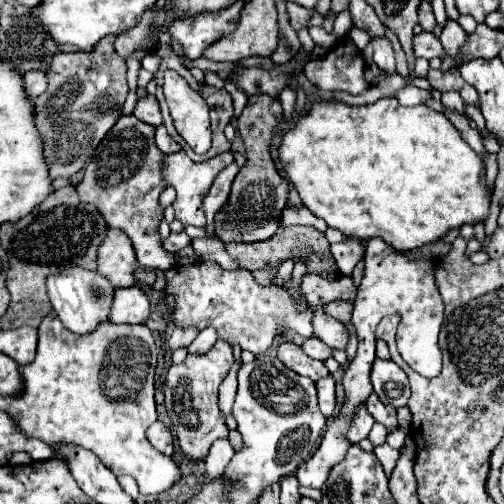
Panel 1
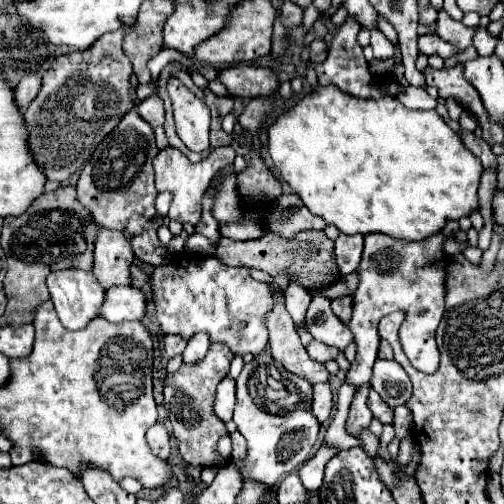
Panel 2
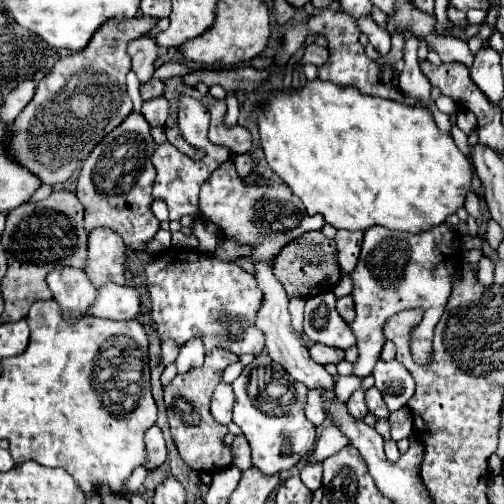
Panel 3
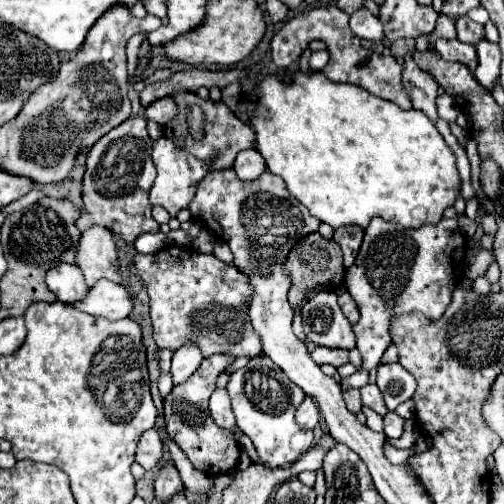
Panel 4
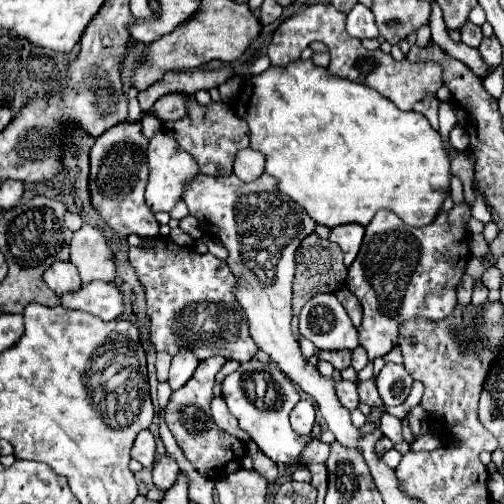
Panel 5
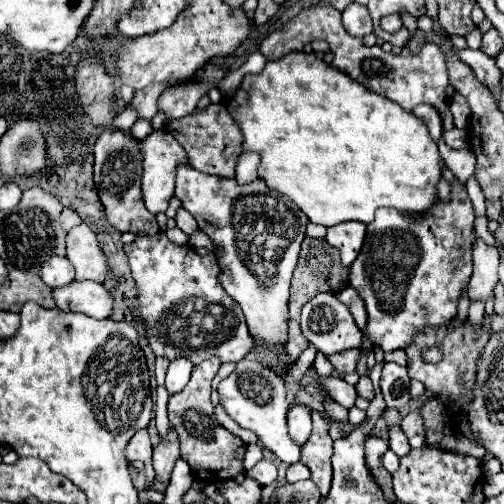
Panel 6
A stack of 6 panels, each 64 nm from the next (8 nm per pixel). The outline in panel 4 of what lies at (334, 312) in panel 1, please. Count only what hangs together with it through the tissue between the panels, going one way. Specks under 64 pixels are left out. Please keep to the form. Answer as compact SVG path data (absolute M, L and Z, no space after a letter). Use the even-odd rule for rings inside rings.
M342 290L342 292L338 294L338 304L340 304L342 312L346 314L346 318L348 318L352 324L356 324L356 322L360 320L360 312L358 312L358 306L356 306L354 298L352 298L352 296L350 296L346 290Z

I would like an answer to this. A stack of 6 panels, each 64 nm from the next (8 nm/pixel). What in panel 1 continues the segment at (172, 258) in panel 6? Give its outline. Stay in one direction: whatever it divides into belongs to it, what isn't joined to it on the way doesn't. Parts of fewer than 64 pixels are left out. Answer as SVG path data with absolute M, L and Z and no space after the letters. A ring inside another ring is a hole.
M198 260L186 266L174 266L164 272L166 288L160 300L162 318L166 324L174 324L178 328L206 328L212 326L220 340L230 346L240 344L242 350L252 352L254 356L264 354L276 336L276 326L286 326L288 330L312 338L312 310L298 310L292 304L292 298L286 290L278 286L262 286L254 280L254 276L244 270L224 270L216 262ZM166 298L174 298L174 306L170 310Z

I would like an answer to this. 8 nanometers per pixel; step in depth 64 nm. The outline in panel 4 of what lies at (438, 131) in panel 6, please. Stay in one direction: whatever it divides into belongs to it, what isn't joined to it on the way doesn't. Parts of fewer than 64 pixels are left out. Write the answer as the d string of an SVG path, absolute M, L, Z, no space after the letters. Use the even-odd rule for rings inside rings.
M410 54L404 56L404 84L408 84L408 92L412 92L412 104L416 110L424 112L434 124L438 120L436 114L436 90L438 84L432 80L432 76L424 74L412 60Z

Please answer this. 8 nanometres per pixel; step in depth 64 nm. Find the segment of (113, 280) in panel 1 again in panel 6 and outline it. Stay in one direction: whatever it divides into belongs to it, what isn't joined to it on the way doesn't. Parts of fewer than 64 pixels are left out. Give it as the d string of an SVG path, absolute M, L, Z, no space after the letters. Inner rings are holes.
M78 224L68 232L66 252L76 270L76 280L102 282L106 278L106 258L100 252L94 232L86 224Z

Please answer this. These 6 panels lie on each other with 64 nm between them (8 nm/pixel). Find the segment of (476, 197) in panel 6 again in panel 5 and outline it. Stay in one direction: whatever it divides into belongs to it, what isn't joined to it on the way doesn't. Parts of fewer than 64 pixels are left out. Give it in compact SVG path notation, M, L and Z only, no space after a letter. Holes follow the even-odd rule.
M474 190L474 204L472 204L472 216L476 218L476 220L480 220L480 222L490 222L492 220L492 216L490 216L490 212L488 212L488 208L486 208L486 204L484 204L484 198Z

